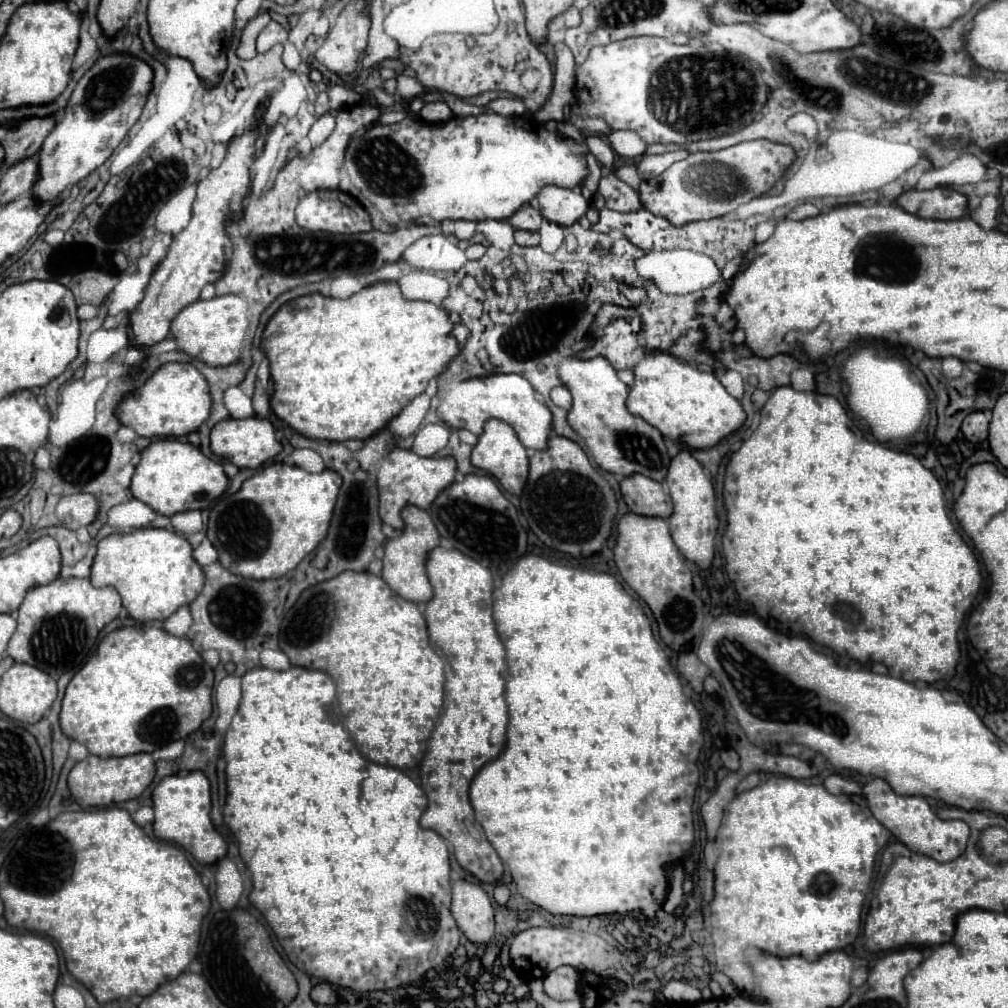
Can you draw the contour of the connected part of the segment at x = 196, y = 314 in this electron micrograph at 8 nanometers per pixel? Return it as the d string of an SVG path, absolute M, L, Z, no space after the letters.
M221 295L209 301L195 301L187 305L171 323L171 333L175 335L179 349L211 367L233 365L235 361L239 361L247 331L247 301L241 295Z

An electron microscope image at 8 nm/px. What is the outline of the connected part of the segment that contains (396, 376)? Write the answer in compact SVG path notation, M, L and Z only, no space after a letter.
M393 281L365 287L349 299L331 299L331 297L321 297L317 293L293 299L289 303L285 303L271 317L271 321L263 333L263 341L261 341L261 347L271 361L271 377L275 383L275 393L269 401L271 410L281 421L285 421L289 427L293 427L295 431L299 431L301 435L305 435L309 439L325 439L325 441L339 441L339 443L345 439L369 439L369 437L381 433L391 423L391 419L395 419L403 411L403 407L411 403L411 399L415 399L417 395L421 395L425 391L427 381L431 381L433 377L439 377L449 367L449 363L459 355L461 345L451 335L453 327L455 327L455 323L449 319L449 313L443 307L427 303L427 301L405 299L401 295L399 285Z

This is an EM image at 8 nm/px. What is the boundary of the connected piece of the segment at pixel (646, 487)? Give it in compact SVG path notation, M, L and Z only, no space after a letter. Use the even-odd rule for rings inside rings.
M631 475L621 481L621 495L631 513L643 517L661 517L669 519L673 513L671 497L663 491L663 485L643 477Z

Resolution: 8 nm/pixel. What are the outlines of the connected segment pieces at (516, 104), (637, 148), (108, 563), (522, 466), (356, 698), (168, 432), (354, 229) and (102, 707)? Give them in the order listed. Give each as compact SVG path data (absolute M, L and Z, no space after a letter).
M495 99L489 103L489 107L493 113L499 113L503 117L519 117L527 111L521 99Z
M611 131L609 143L621 157L639 157L647 151L647 143L635 131Z
M145 527L133 533L115 533L97 543L97 555L91 567L91 583L95 587L115 587L123 599L123 607L137 621L165 621L179 607L189 605L203 589L203 569L193 559L189 541L167 529Z
M489 419L485 423L485 429L479 435L479 443L473 447L471 463L477 469L493 475L507 493L521 495L527 475L529 475L529 457L527 457L527 449L517 439L517 433L507 423L503 423L499 419Z
M345 571L301 593L299 601L283 619L279 647L287 653L291 665L325 671L337 681L339 707L347 717L345 725L351 739L359 745L361 755L395 769L411 769L421 763L435 721L443 709L445 661L431 647L425 617L413 601L399 597L377 575Z
M165 363L153 377L133 395L129 395L119 409L115 411L119 421L137 431L137 435L147 438L155 437L183 437L201 427L211 415L211 395L207 393L207 381L203 381L203 373L199 373L191 363Z
M313 191L307 193L295 211L297 223L303 229L327 233L365 233L371 231L371 217L365 207L343 191Z
M121 627L101 639L95 655L69 681L59 715L61 729L69 739L83 743L89 753L97 757L153 753L167 743L195 733L201 723L211 717L211 691L213 669L203 661L199 649L195 649L189 639L175 637L159 627Z

